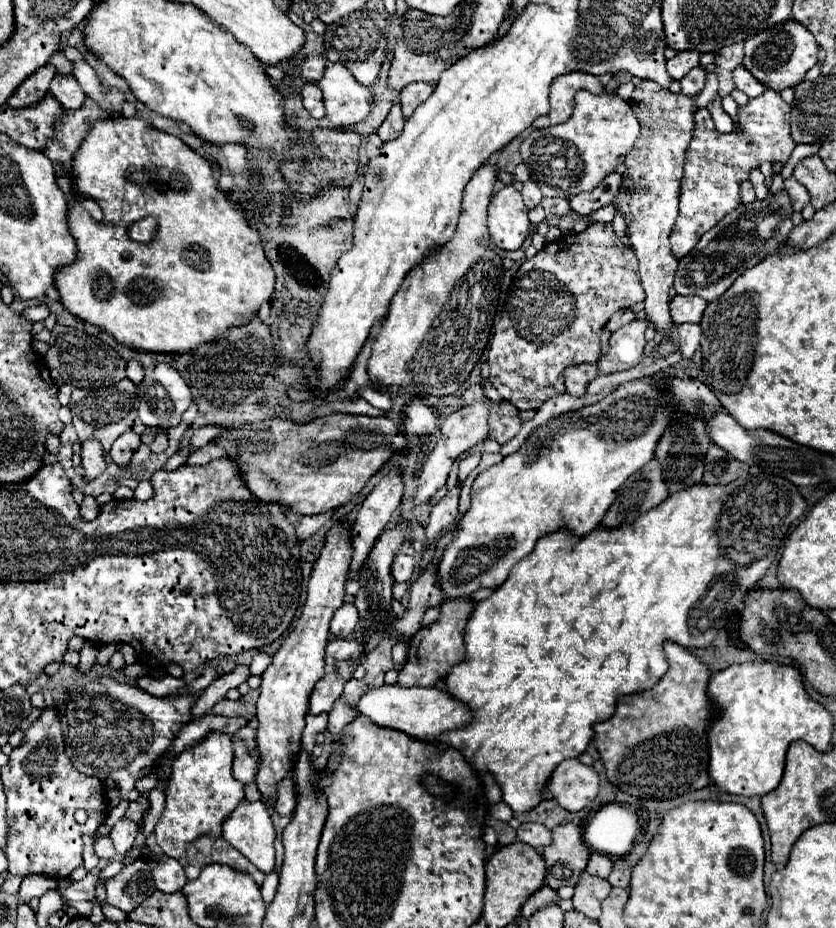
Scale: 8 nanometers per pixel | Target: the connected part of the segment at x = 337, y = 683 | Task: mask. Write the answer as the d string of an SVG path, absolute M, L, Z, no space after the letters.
M331 640L325 648L325 676L315 684L309 696L309 714L329 712L343 684L351 678L363 658L363 646L355 640Z

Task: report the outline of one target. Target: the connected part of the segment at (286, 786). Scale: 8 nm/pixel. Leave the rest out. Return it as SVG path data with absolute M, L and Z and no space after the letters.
M285 778L277 784L277 802L275 802L275 812L279 816L291 816L295 808L295 784L291 778Z

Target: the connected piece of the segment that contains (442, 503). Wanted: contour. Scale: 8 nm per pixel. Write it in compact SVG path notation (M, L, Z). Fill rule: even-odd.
M455 486L453 490L449 490L433 508L431 508L431 516L429 516L429 524L427 524L427 544L431 546L431 542L437 538L437 534L453 522L453 518L457 516L457 504L459 504L459 488Z

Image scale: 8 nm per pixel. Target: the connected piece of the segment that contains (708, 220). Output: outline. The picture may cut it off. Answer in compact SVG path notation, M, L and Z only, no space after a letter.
M765 92L757 98L750 98L745 106L739 106L737 124L739 130L723 134L715 128L709 112L699 108L695 112L693 140L685 156L685 174L681 180L681 212L671 232L673 256L681 260L699 242L701 234L711 230L721 218L725 218L737 204L741 204L741 182L749 178L753 168L763 162L785 164L791 156L795 142L789 134L789 112L791 106L781 100L777 92Z

